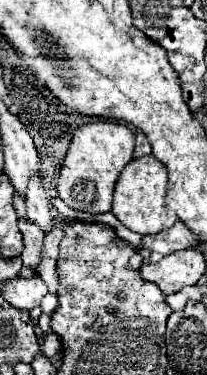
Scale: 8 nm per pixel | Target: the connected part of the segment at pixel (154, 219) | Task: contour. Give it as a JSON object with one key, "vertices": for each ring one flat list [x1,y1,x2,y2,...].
{"vertices":[[153,154,133,158,117,180,111,212,117,216,121,224,125,224,133,232,157,234,165,228,171,228,177,220,175,214,165,210,165,204,163,204,165,190,167,190,167,168,161,166]]}

